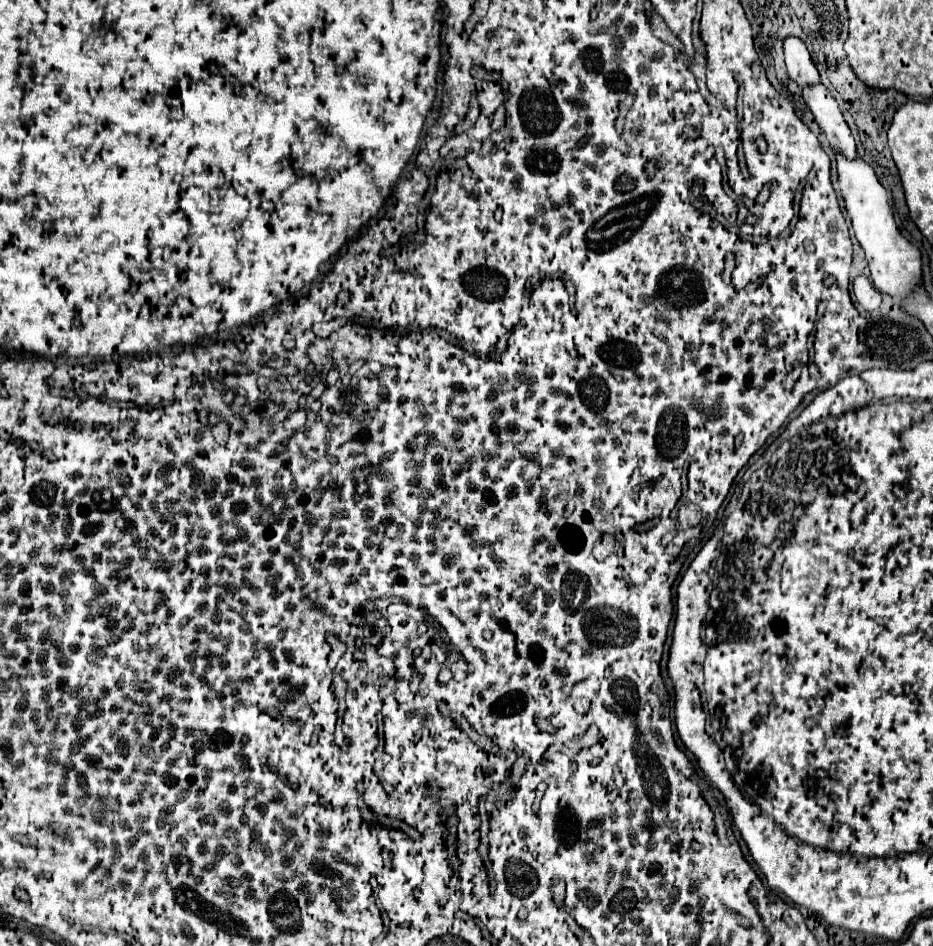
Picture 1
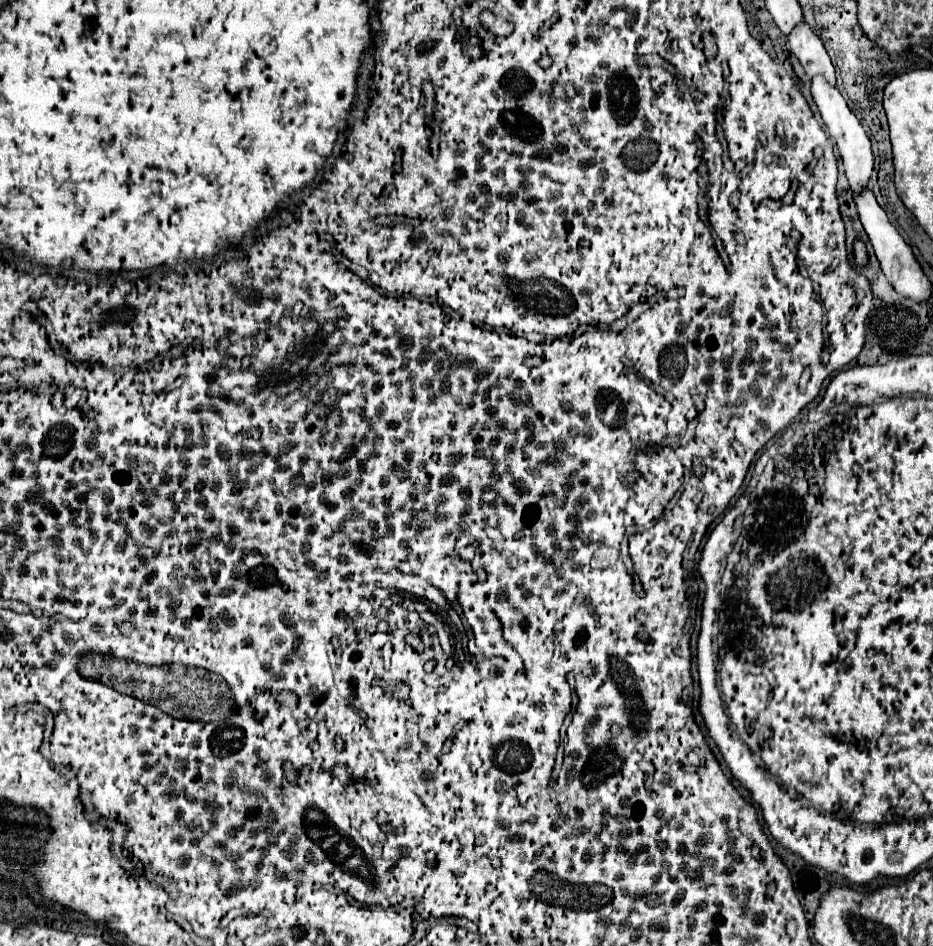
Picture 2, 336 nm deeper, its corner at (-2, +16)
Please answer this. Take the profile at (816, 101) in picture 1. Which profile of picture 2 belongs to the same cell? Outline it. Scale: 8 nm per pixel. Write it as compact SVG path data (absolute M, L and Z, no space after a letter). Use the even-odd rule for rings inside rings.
M799 24L789 34L789 44L791 44L791 52L799 58L809 78L819 74L825 76L829 84L835 84L835 66L831 64L831 58L825 46L821 44L819 36L807 24Z

